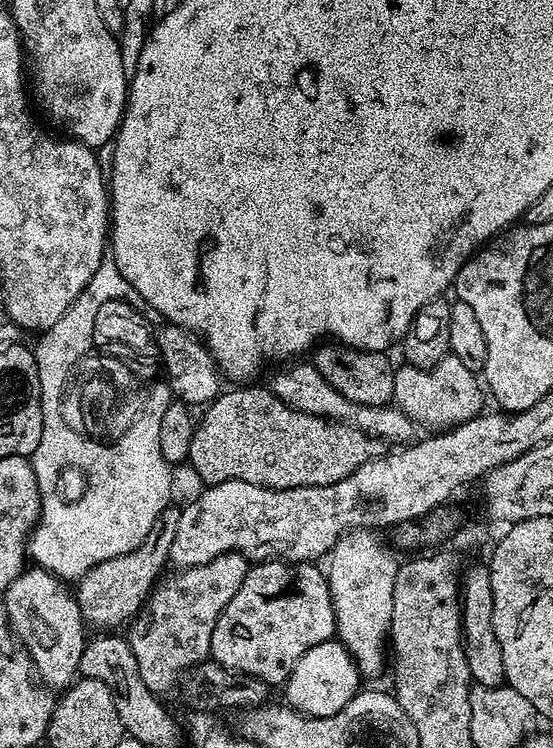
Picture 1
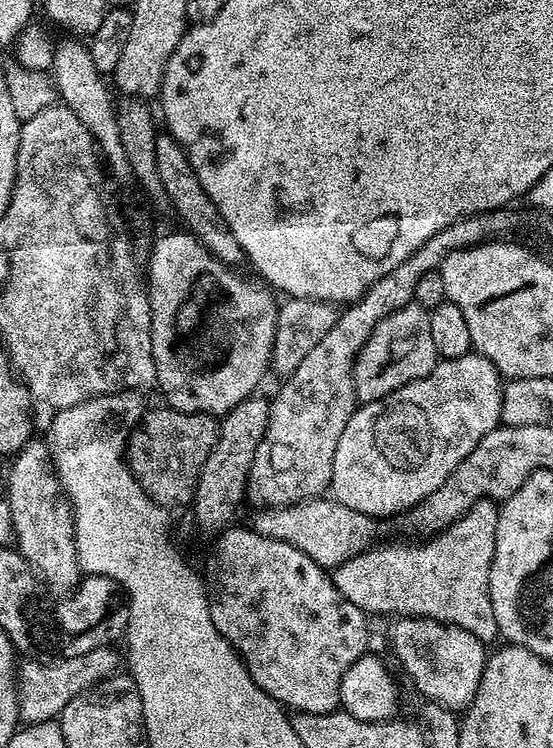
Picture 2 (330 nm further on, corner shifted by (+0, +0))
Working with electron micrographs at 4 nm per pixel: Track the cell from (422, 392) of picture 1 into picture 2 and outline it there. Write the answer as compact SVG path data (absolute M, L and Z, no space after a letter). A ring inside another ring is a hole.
M414 302L410 303L377 324L374 334L370 334L370 338L357 354L356 365L352 371L356 399L366 404L381 400L402 386L426 378L436 369L437 363L428 312Z

